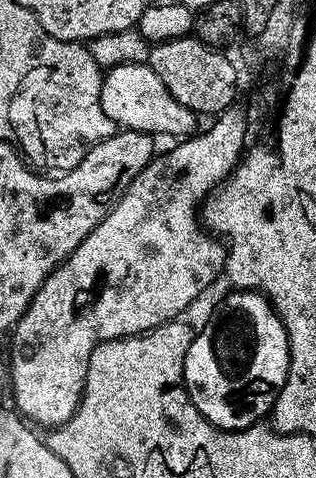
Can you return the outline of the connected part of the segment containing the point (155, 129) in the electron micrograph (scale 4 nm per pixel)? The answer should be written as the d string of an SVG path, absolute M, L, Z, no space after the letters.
M144 62L123 63L108 68L104 72L99 101L101 111L106 116L101 115L109 123L110 121L118 123L116 126L121 129L148 132L157 137L160 135L189 137L198 130L198 116L191 109L179 105L179 101L171 97L167 85L163 85L161 76Z

